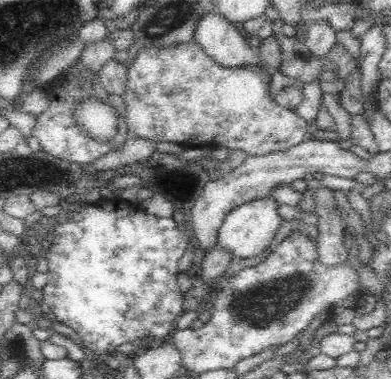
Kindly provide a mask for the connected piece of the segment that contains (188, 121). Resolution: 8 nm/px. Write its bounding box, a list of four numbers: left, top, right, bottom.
[123,39,309,156]

